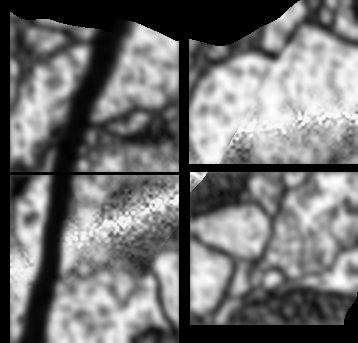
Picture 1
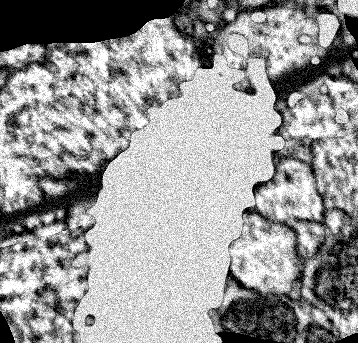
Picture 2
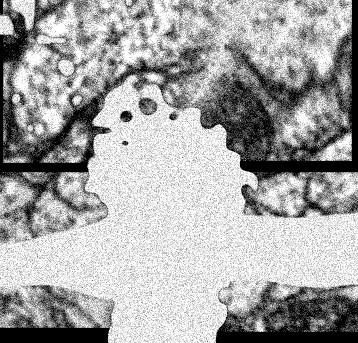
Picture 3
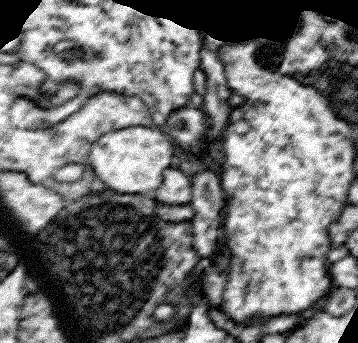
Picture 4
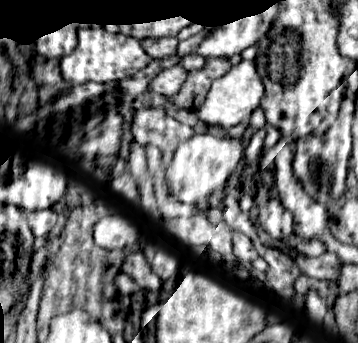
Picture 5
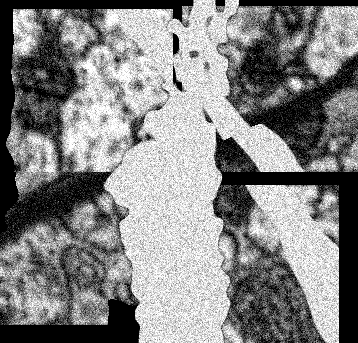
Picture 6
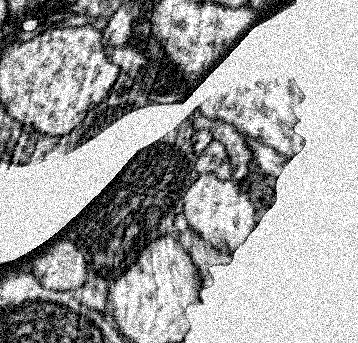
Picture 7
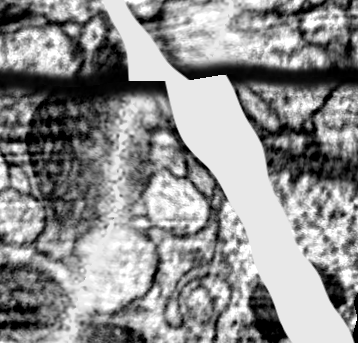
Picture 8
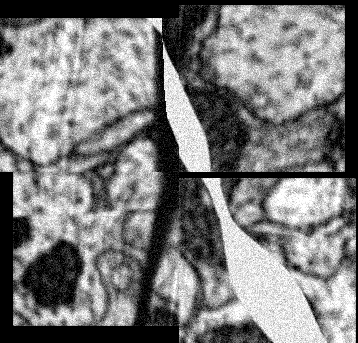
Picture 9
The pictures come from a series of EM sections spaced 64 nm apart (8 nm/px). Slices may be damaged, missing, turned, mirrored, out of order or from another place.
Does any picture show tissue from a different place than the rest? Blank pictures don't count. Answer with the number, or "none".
5

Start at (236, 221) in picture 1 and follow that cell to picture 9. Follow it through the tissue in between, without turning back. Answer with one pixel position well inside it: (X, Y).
(315, 252)

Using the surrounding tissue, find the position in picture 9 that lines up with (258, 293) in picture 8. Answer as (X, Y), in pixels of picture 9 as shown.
(69, 256)

